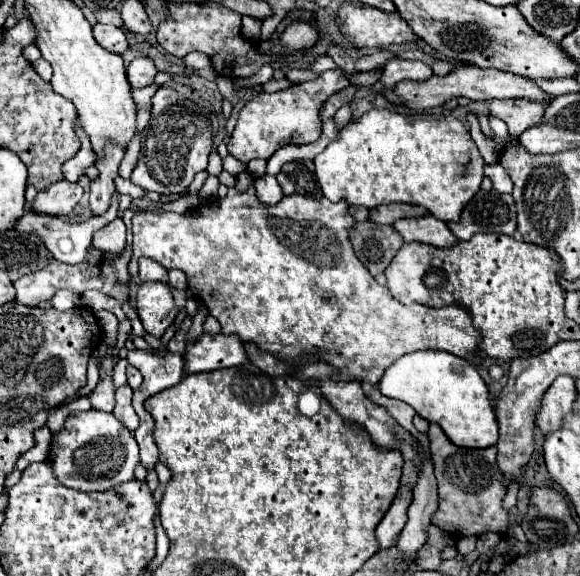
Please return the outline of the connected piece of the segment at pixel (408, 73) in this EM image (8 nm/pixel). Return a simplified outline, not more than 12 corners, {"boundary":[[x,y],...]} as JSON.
{"boundary":[[392,57],[380,81],[394,89],[402,81],[426,81],[432,69],[422,61]]}

